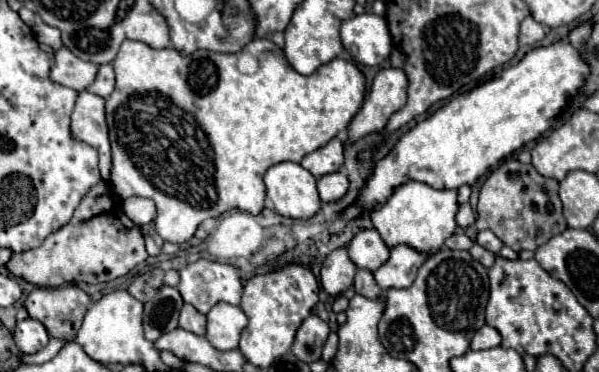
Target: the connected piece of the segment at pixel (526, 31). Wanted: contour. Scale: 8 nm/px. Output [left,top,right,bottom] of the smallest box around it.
[520,16,546,44]

